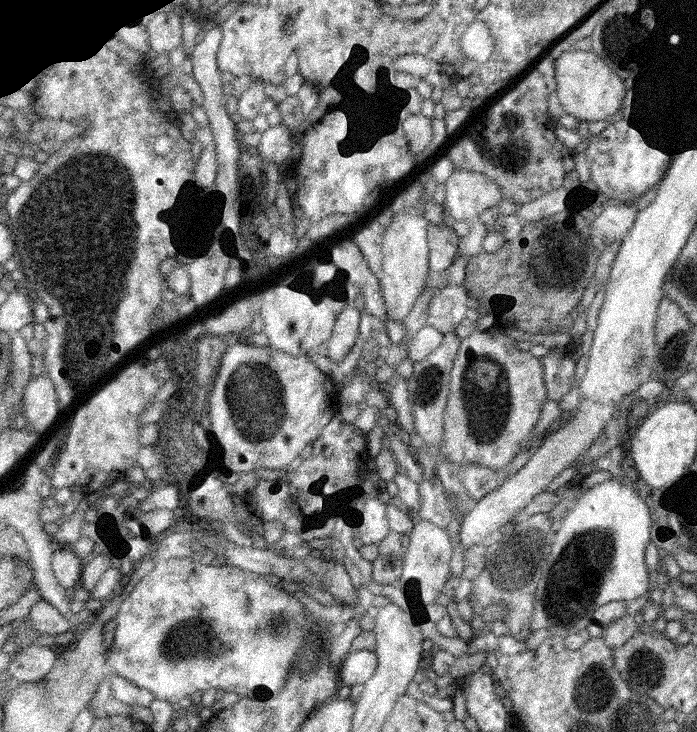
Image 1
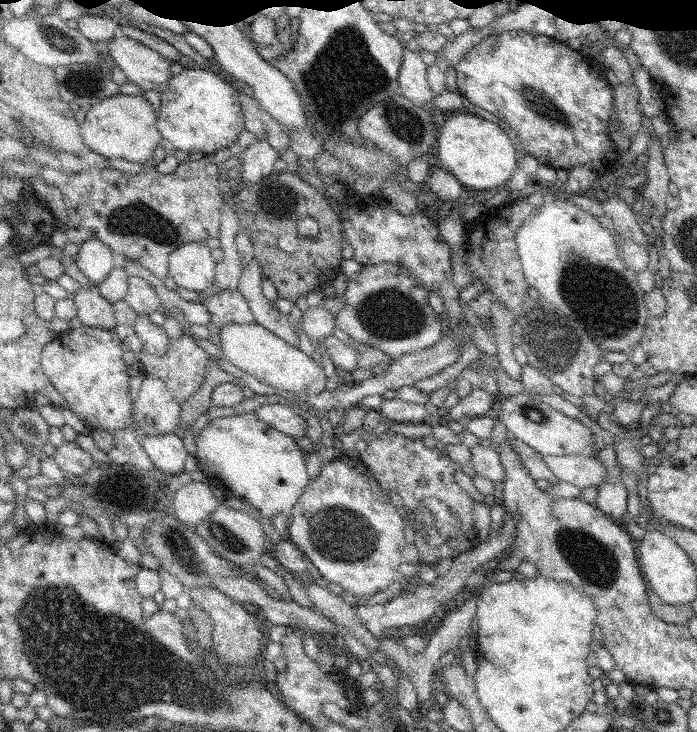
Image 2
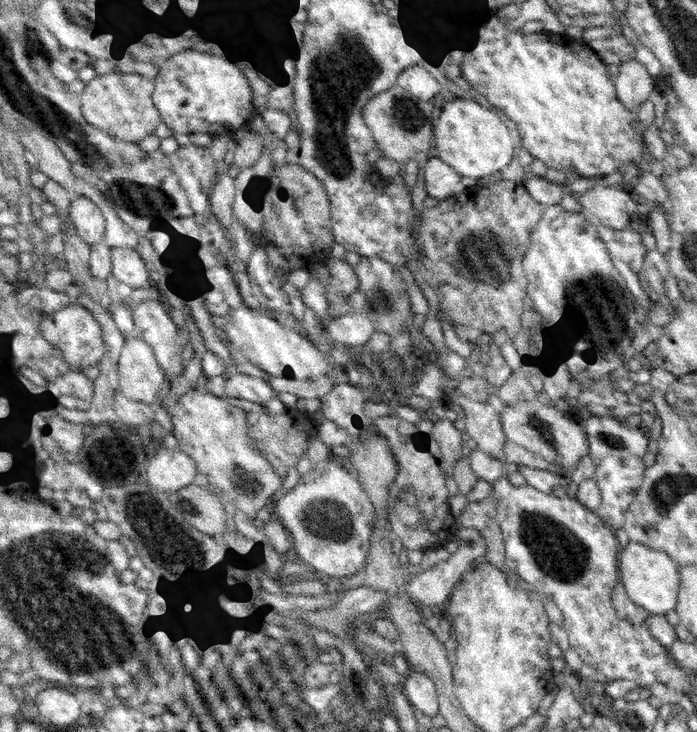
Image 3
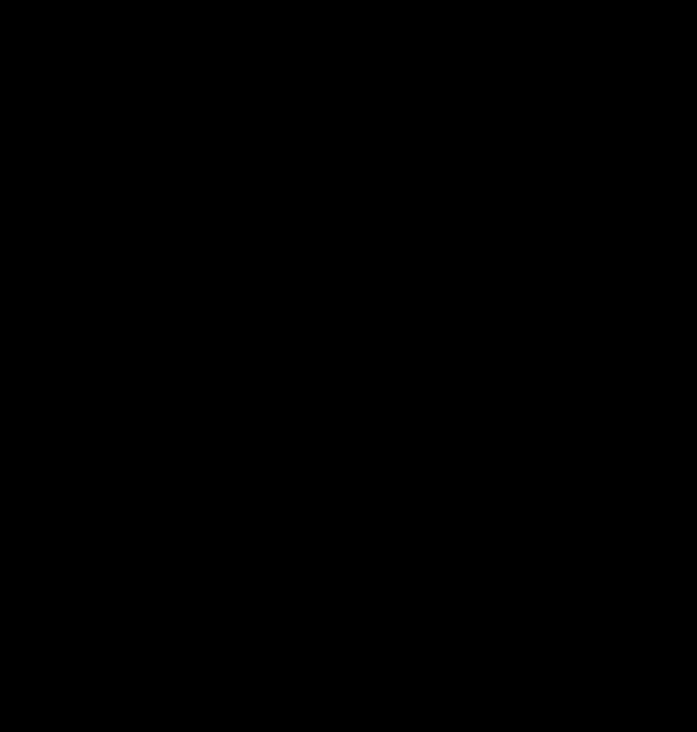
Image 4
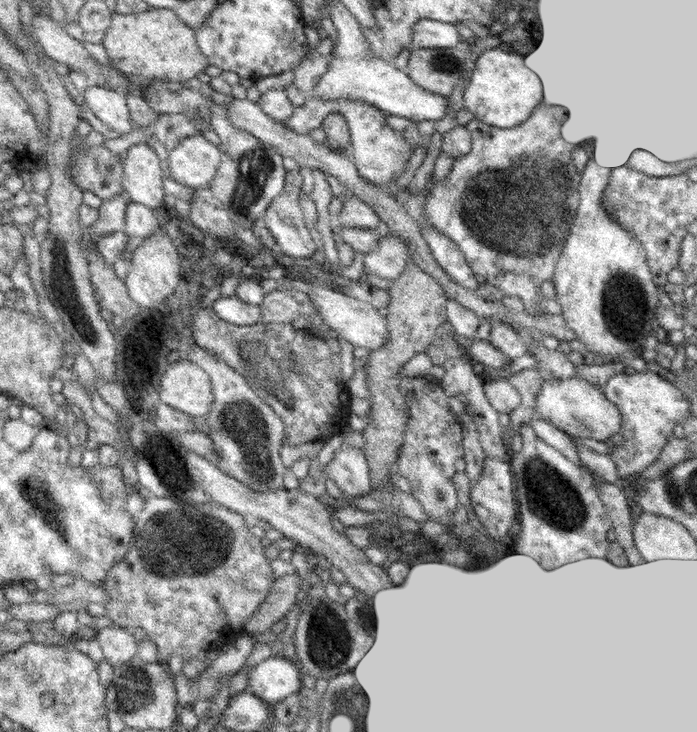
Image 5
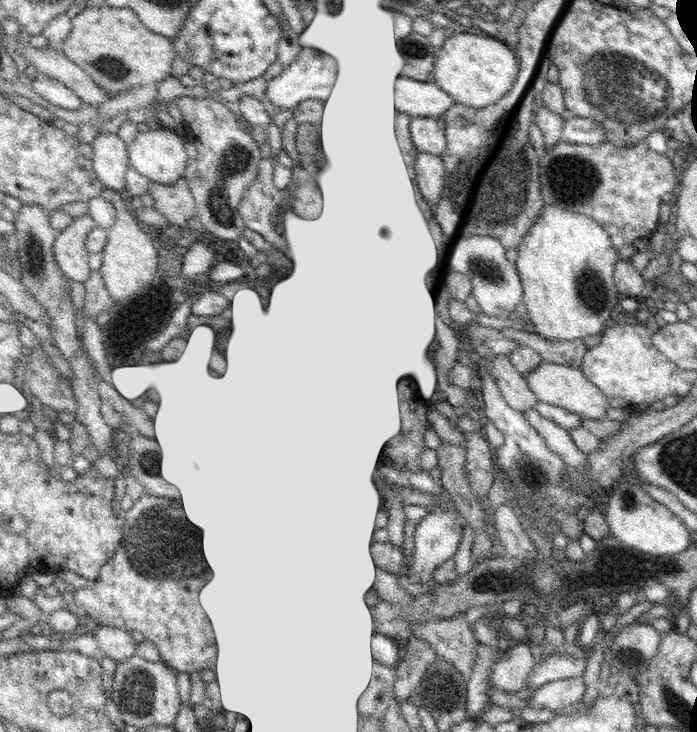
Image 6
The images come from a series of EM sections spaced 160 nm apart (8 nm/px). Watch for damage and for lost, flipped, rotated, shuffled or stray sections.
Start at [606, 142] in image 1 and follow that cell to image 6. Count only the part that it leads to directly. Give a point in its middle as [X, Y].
[233, 36]

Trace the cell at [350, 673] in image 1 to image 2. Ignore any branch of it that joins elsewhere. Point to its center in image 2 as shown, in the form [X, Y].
[611, 498]

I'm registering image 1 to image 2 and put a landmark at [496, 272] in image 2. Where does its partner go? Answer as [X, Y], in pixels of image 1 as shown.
[558, 494]

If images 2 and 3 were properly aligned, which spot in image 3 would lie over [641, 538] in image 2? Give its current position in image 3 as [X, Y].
[615, 537]

